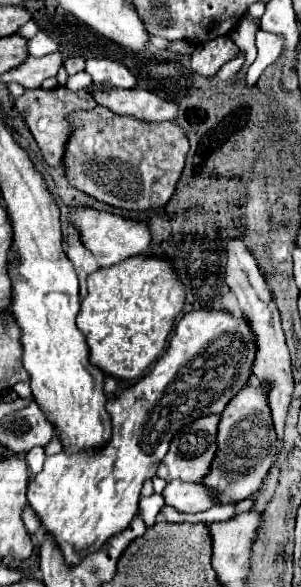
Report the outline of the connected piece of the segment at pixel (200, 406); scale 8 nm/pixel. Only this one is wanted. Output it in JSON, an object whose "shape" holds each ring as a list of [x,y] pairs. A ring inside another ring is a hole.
{"shape":[[[194,310],[180,320],[180,324],[176,326],[176,334],[170,340],[168,352],[156,362],[152,372],[148,372],[134,386],[126,388],[120,396],[108,400],[106,410],[112,418],[110,442],[96,454],[60,452],[46,458],[44,468],[28,486],[28,502],[46,534],[50,534],[60,548],[66,566],[76,566],[88,552],[100,550],[114,534],[120,534],[122,530],[126,530],[126,526],[130,526],[132,518],[138,512],[140,488],[144,480],[156,476],[156,468],[168,452],[170,438],[182,428],[182,424],[190,424],[200,416],[222,414],[224,406],[238,394],[238,390],[244,388],[246,378],[252,370],[254,356],[254,336],[244,320],[238,320],[228,312]]]}

